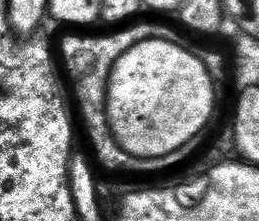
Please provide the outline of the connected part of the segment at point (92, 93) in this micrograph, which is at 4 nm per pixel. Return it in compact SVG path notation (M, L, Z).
M135 21L130 25L120 26L112 35L87 35L91 33L67 33L63 39L63 56L61 55L61 63L66 67L85 67L85 69L65 69L65 75L71 80L71 87L75 90L75 99L79 102L79 111L83 114L83 119L87 122L87 135L91 138L91 143L95 146L95 151L99 154L99 159L107 167L120 167L124 173L130 173L134 167L142 161L141 157L130 155L123 148L115 136L111 133L111 122L107 116L107 90L111 84L111 74L117 65L117 61L121 61L121 57L125 57L125 53L129 53L129 49L133 49L135 43L144 43L147 39L165 39L168 41L176 38L175 31L171 27L166 27L163 23L143 23L144 21Z

